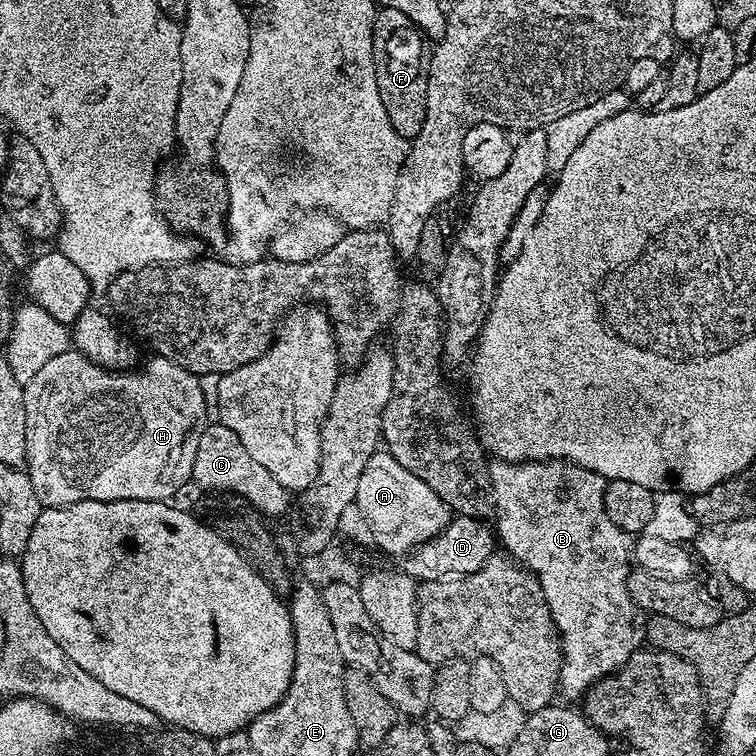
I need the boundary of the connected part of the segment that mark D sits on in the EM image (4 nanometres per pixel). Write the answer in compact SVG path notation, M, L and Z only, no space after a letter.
M472 514L457 515L460 516L457 520L456 517L449 519L446 527L441 530L433 540L427 540L424 544L421 544L419 548L414 548L411 552L407 553L406 559L403 561L405 564L402 564L403 571L407 572L413 580L423 582L426 580L442 580L449 574L465 576L474 570L483 568L485 562L497 551L498 537L491 523L483 524L482 521L475 520L474 517L468 515Z

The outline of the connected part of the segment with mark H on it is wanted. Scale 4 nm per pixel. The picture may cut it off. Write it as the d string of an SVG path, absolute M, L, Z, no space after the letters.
M69 350L58 354L58 358L50 358L24 384L26 471L44 508L61 508L83 500L168 502L184 483L189 483L196 449L193 437L204 433L209 419L200 377L161 356L153 355L151 359L144 368L119 372L90 362L81 352Z

